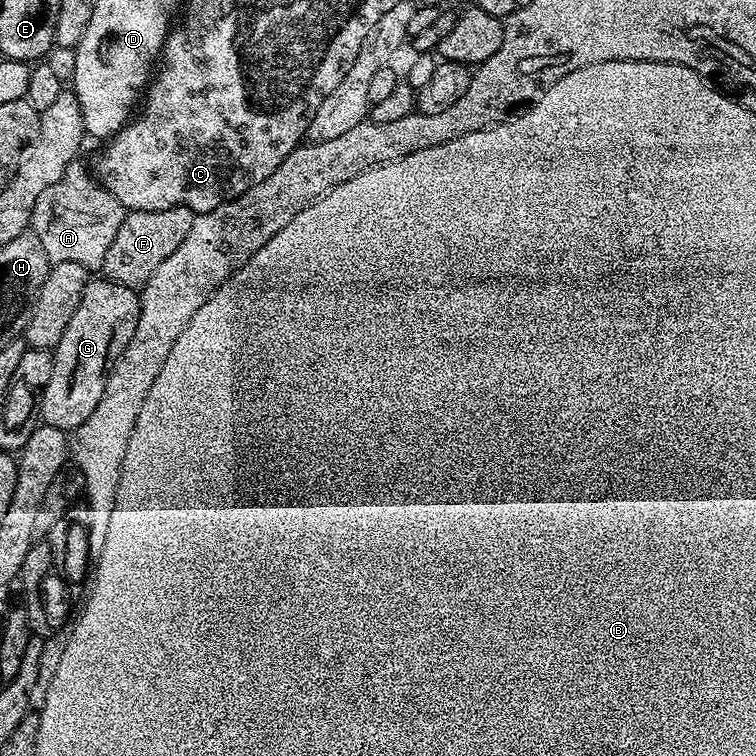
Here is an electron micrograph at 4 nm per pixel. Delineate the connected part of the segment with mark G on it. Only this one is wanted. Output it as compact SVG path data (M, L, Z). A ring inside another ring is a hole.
M107 278L89 279L86 290L82 294L82 302L78 302L78 310L74 310L74 318L66 325L66 334L56 344L52 352L54 370L50 373L50 383L40 399L40 418L43 423L71 433L90 414L94 414L94 406L102 399L102 390L106 390L106 378L112 371L112 363L126 350L130 338L134 338L134 330L138 326L140 313L140 292L135 288L127 288Z

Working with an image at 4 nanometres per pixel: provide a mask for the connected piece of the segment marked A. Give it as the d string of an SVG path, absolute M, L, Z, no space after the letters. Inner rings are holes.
M79 159L72 160L70 166L66 166L66 174L62 174L54 186L38 194L30 231L38 234L52 264L78 262L83 268L100 270L104 266L106 250L110 250L110 242L114 242L114 234L118 234L118 226L122 226L126 210L114 194L98 183L89 165L87 168L80 163Z

